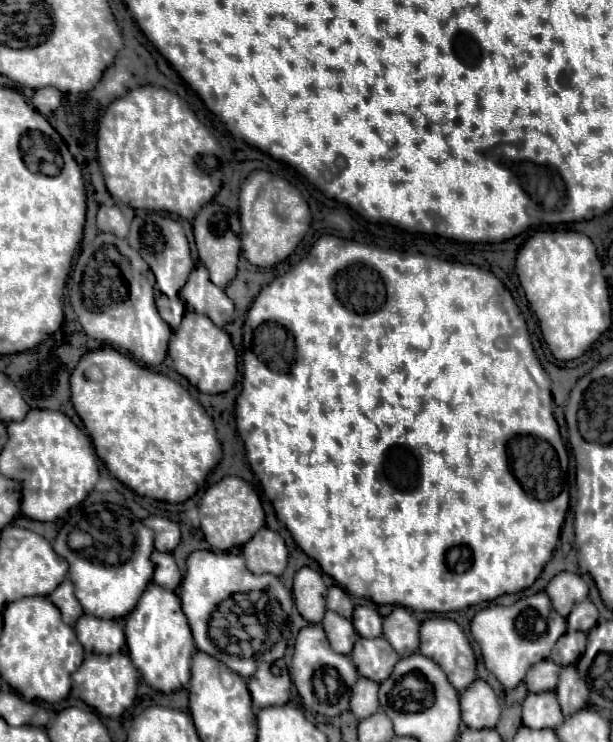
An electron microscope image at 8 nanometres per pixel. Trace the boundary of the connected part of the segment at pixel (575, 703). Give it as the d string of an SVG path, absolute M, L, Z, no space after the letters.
M565 666L561 670L559 686L557 686L555 694L559 698L565 718L569 714L575 714L577 710L587 708L587 704L589 704L589 688L585 686L585 682L581 682L575 666Z

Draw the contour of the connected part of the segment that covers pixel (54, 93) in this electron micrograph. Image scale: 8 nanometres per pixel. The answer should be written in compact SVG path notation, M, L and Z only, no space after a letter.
M41 88L35 92L31 104L35 106L37 112L41 112L43 116L49 116L61 106L61 92L57 88Z

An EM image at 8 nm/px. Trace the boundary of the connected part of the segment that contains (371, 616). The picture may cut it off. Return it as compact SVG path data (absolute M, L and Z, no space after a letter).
M357 606L353 612L353 624L363 638L381 636L381 616L373 606Z

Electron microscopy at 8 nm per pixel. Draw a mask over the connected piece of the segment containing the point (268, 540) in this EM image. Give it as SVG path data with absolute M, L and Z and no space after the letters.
M261 528L245 546L243 546L243 558L249 566L249 572L253 574L275 574L281 576L283 570L287 568L287 546L283 542L283 538L269 530L269 528Z

